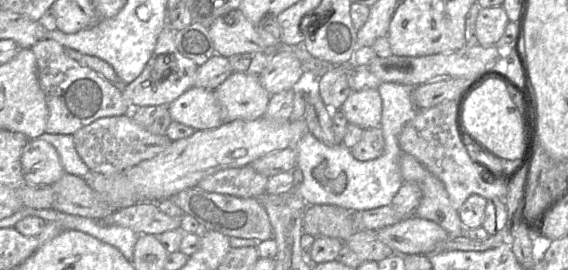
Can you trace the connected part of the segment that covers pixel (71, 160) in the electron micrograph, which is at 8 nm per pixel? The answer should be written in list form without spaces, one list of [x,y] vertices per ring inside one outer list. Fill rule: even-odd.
[[[45,132],[37,139],[45,140],[55,147],[65,173],[85,177],[91,172],[76,151],[73,135],[48,134]]]

